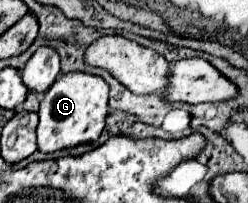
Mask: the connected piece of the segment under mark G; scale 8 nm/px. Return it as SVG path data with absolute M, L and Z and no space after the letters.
M67 72L59 74L55 84L45 92L39 108L37 126L37 146L41 152L55 152L61 148L71 148L81 142L93 142L101 136L105 128L105 118L109 100L109 84L95 74L87 72Z

